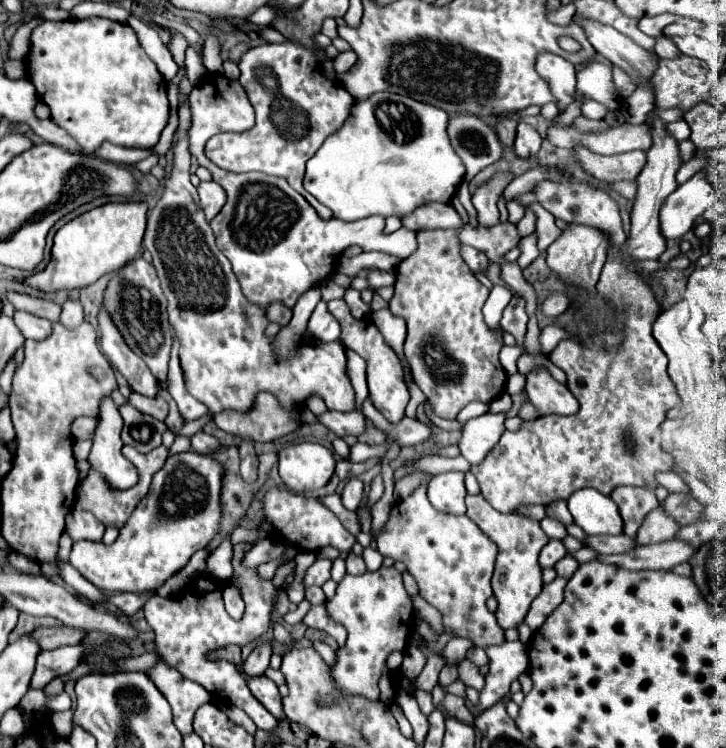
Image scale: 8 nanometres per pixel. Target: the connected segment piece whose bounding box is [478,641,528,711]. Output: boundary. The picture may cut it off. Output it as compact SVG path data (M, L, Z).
M506 641L502 645L488 647L486 653L490 657L490 671L486 675L486 687L480 693L480 711L508 697L510 683L528 669L528 645L522 641Z

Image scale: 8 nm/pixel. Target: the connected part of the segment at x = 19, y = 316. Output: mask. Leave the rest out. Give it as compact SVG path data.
M14 311L14 323L16 327L20 327L26 339L38 339L38 341L48 337L52 329L52 323L48 319L42 319L32 313L24 313L24 311Z

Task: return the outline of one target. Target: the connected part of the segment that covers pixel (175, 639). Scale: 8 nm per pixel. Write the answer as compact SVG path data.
M238 543L234 545L234 555L232 555L232 567L234 573L230 577L230 583L242 593L242 599L246 599L246 613L240 621L234 621L222 607L222 585L212 579L212 577L198 577L196 579L196 589L186 589L180 599L164 599L164 597L150 597L144 605L144 617L148 625L156 633L156 653L158 657L178 669L186 679L200 683L206 691L212 691L216 697L228 699L232 705L240 707L254 723L258 729L264 731L274 731L278 727L278 721L252 697L242 673L236 669L234 663L228 661L208 661L204 655L212 649L226 647L226 645L246 645L256 641L260 635L264 635L270 629L270 617L272 609L278 601L278 587L272 581L260 579L256 569L248 569L242 565L246 553L252 549L250 543Z

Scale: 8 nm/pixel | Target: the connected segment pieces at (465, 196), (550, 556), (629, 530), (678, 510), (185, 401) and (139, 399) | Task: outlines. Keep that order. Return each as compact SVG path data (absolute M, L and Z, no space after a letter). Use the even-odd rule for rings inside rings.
M463 181L457 191L456 196L460 199L460 202L467 210L469 217L475 218L477 220L477 212L471 202L471 194L468 189L468 182Z
M552 539L552 541L540 551L540 559L538 559L538 563L540 563L542 569L548 569L548 567L554 567L564 555L566 555L566 549L564 549L562 541Z
M618 487L610 497L618 505L620 517L624 521L624 533L630 537L636 535L644 517L658 505L654 491L644 487Z
M670 493L662 505L664 505L664 511L672 513L672 517L676 517L676 521L680 521L682 527L698 521L704 509L692 495L676 495L676 493Z
M174 341L172 345L172 355L170 355L170 373L168 373L168 379L170 379L170 395L172 399L176 401L178 405L178 411L180 411L180 417L184 423L188 421L194 421L194 419L200 419L202 415L208 413L208 407L200 401L196 401L188 389L184 387L184 379L182 379L182 369L180 369L180 359L178 359L178 347L180 343Z
M132 393L132 395L130 395L130 403L140 412L149 414L160 421L165 421L168 415L168 403L166 403L162 397L158 397L158 399L148 399L148 397L144 397L144 395Z

